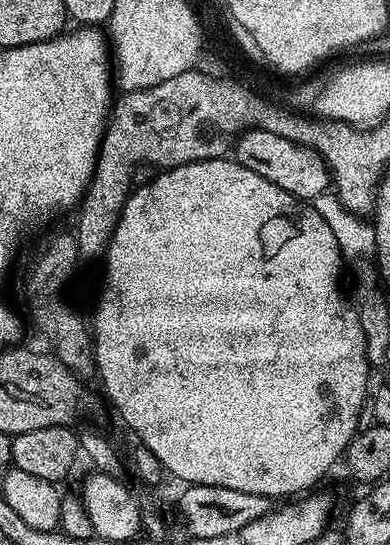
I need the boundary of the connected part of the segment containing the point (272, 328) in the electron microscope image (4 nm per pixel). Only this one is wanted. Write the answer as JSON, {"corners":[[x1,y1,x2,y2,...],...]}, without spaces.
{"corners":[[223,157,221,159,209,159,208,161,196,161,188,165,179,167,168,167,157,172,158,175,151,183,135,186,131,190,130,197,127,199,122,215,118,219,118,224,114,230,114,235,110,238,110,245,106,249,104,264,106,263,106,280,102,283,102,296,98,299,98,308,94,311,94,327,92,323,92,338,94,341,94,361,96,364,96,375,102,378,102,387,106,390,106,395,110,398,112,406,118,410,118,415,135,431,137,442,143,443,156,457,160,457,163,468,170,471,178,479,183,479,183,484,199,483,200,485,220,485,224,489,240,489,240,493,256,493,267,497,274,495,290,495,286,497,298,497,303,493,309,492,326,474,330,471,330,466,334,462,343,458,345,449,350,444,351,439,356,434,356,417,360,417,360,405,367,402,368,387,366,391,366,371,368,364,366,361,366,346,364,345,364,329,360,329,360,321,356,317,356,309,349,298,342,296,342,291,338,288,338,278,342,275,342,262,344,256,340,245,336,245,336,237,332,237,332,229,324,225,324,217,316,213,309,202,297,199,296,196,288,194,284,189,272,185,260,173,252,169,244,169,238,160,233,157]]}

